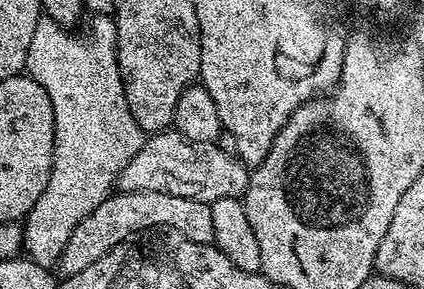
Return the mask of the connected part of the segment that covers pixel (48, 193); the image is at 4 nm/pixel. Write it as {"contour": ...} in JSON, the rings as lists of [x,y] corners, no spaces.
{"contour":[[[42,16],[30,40],[26,74],[42,84],[50,96],[54,108],[54,152],[50,180],[23,223],[24,246],[29,259],[47,268],[59,263],[62,248],[66,248],[66,240],[70,240],[70,232],[74,232],[78,220],[90,216],[90,212],[113,193],[122,168],[134,160],[146,137],[126,104],[122,76],[116,63],[116,23],[108,16],[96,16],[92,20],[92,27],[85,34],[71,34],[67,25]]]}

